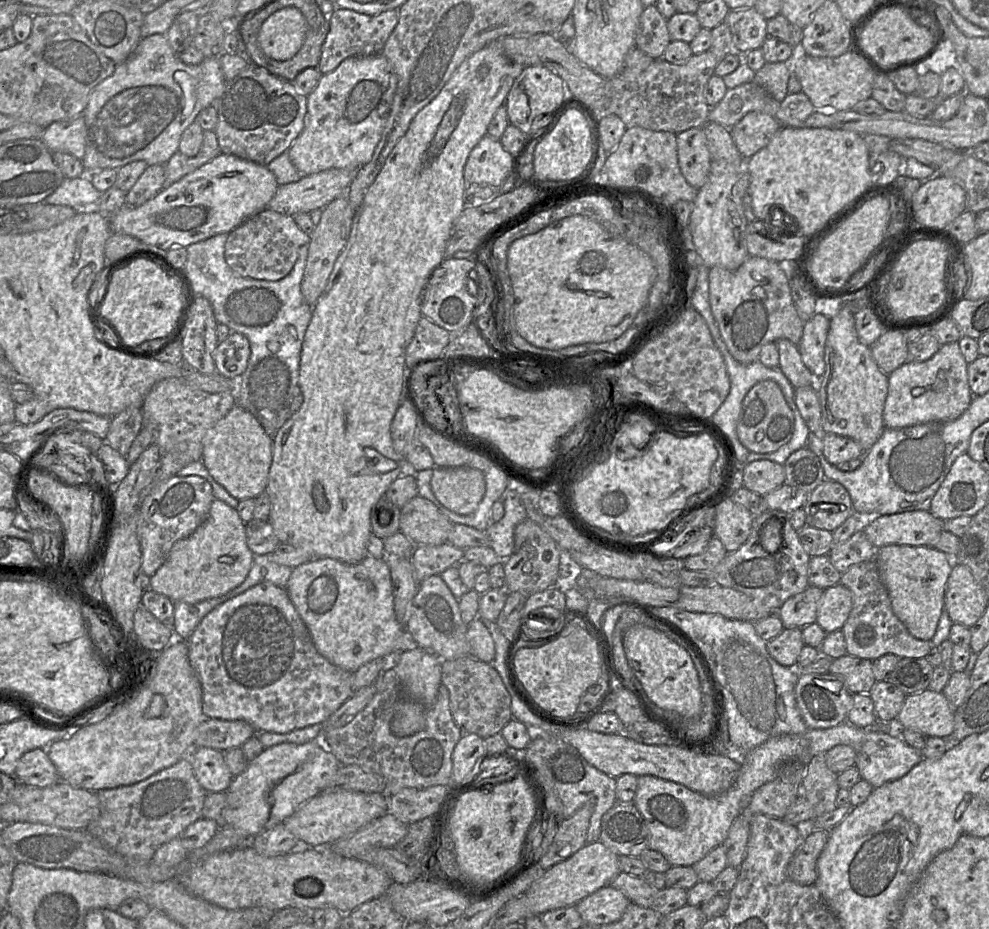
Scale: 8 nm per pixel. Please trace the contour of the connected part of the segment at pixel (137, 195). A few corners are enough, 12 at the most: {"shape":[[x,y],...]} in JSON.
{"shape":[[165,165],[148,166],[125,206],[143,205],[163,189]]}

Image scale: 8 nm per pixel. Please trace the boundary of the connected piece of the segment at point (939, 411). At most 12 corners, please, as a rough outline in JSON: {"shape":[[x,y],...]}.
{"shape":[[958,342],[888,375],[885,428],[950,422],[973,394]]}

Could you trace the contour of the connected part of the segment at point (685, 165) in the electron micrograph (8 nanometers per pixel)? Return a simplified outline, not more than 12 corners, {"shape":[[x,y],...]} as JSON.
{"shape":[[703,127],[676,135],[680,171],[700,189],[711,156]]}

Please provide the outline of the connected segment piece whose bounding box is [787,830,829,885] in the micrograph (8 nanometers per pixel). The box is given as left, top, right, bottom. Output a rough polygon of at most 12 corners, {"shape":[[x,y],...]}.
{"shape":[[807,836],[787,866],[787,876],[814,884],[817,860],[829,837]]}

